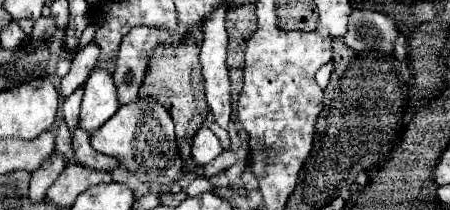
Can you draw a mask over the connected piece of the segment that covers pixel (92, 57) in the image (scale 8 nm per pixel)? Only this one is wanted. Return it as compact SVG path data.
M89 42L79 50L77 58L73 60L73 70L69 70L69 74L65 78L61 78L63 96L69 96L77 86L87 82L91 70L95 68L95 64L99 60L99 52L101 52L101 48L97 46L97 42Z

